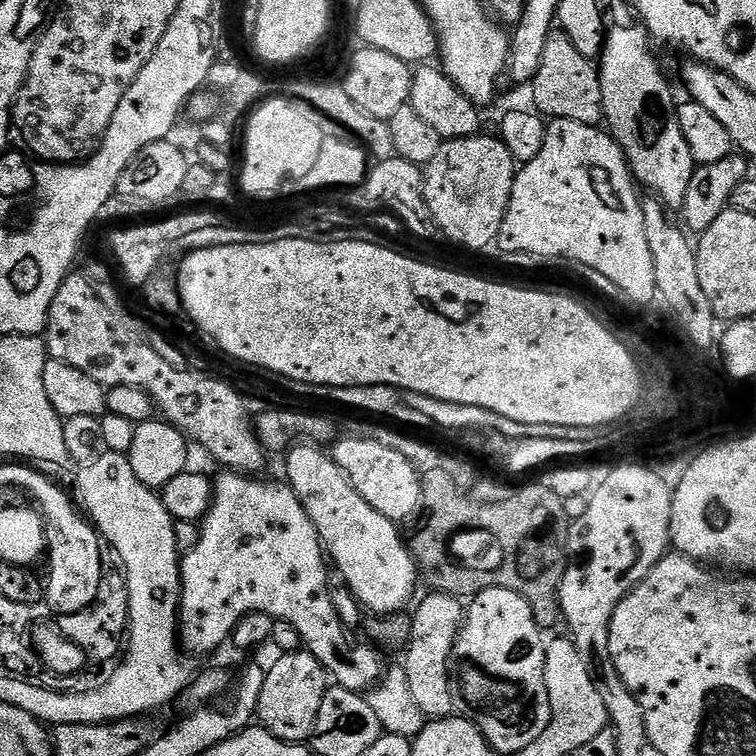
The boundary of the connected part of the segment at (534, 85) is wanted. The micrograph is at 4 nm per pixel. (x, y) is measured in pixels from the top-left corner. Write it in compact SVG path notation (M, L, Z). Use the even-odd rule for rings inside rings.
M553 30L549 34L541 65L531 80L530 89L532 100L536 103L535 111L545 118L595 125L599 125L604 119L599 67L582 54L578 54L574 42L570 42L565 32Z

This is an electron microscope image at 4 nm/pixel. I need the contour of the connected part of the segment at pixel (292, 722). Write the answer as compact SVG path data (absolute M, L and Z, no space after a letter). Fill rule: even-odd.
M307 650L286 652L267 669L265 684L262 686L258 720L287 744L304 744L311 741L314 722L322 706L324 693L330 687L329 677L324 667Z

